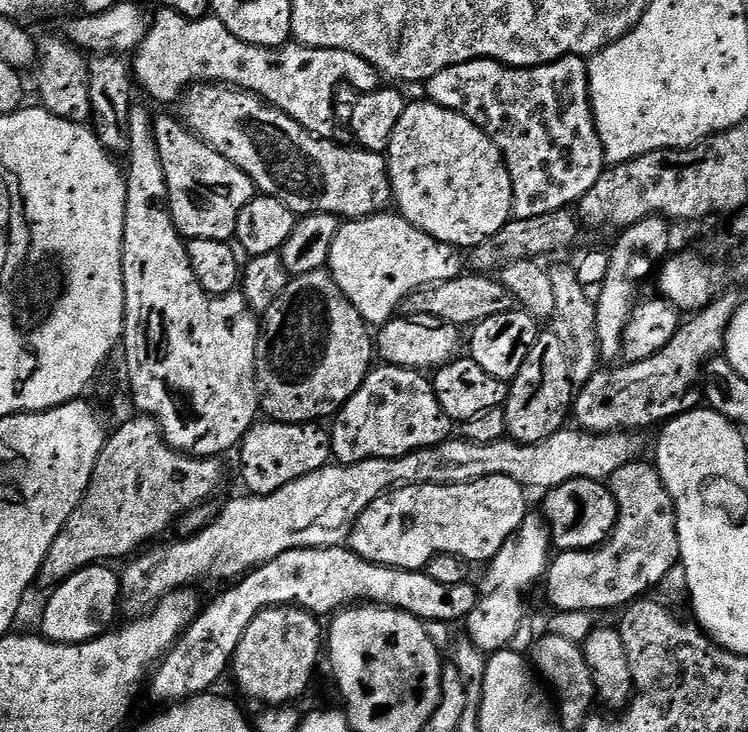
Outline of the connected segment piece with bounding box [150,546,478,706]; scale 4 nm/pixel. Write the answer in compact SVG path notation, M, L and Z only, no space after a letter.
M347 546L338 548L299 548L286 550L286 554L278 554L270 562L253 568L251 572L239 577L212 605L205 607L196 619L184 629L174 647L164 655L164 659L156 665L150 676L152 696L160 706L171 706L182 700L189 700L192 696L207 693L220 680L220 675L229 671L232 656L236 653L238 642L242 634L246 634L246 626L262 610L267 608L283 608L295 606L305 608L317 618L328 618L349 606L383 606L397 608L400 612L410 614L422 622L442 622L455 625L455 620L467 621L476 605L478 595L477 585L472 582L442 586L442 582L434 582L427 570L411 572L401 568L387 568L381 564L372 564L363 560L359 554Z

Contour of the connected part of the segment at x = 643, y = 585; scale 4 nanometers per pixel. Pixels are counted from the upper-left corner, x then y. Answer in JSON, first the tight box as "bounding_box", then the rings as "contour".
{"bounding_box":[546,458,680,614],"contour":[[[637,458],[631,464],[622,466],[610,481],[612,496],[620,508],[620,516],[612,535],[606,543],[586,552],[560,552],[551,557],[546,573],[548,580],[548,600],[557,612],[590,612],[599,614],[607,608],[623,609],[632,603],[649,595],[651,588],[656,588],[668,579],[671,568],[677,567],[680,558],[680,543],[676,533],[676,507],[658,474],[655,463],[643,464],[643,459]]]}

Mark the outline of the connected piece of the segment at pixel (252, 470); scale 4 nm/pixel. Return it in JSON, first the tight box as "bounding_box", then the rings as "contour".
{"bounding_box":[238,422,333,496],"contour":[[[257,422],[244,435],[238,445],[240,452],[240,476],[249,493],[254,496],[269,496],[274,490],[282,490],[290,482],[298,478],[306,478],[306,474],[314,474],[314,470],[329,467],[333,459],[332,437],[327,427],[315,424],[277,424],[275,422]]]}

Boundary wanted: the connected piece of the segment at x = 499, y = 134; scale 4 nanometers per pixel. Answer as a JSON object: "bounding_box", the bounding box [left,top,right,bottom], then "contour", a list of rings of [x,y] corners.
{"bounding_box":[426,56,606,220],"contour":[[[563,56],[562,59],[556,60],[552,64],[540,64],[537,68],[509,68],[506,64],[499,64],[497,60],[471,60],[470,62],[462,62],[461,64],[455,64],[450,66],[446,70],[438,70],[438,74],[434,74],[426,82],[426,88],[428,88],[427,99],[433,104],[442,106],[443,108],[449,108],[454,110],[458,114],[462,114],[466,118],[470,118],[470,122],[474,122],[474,126],[478,126],[484,131],[485,134],[495,142],[498,146],[498,150],[504,156],[504,164],[508,167],[508,173],[510,174],[510,182],[512,183],[512,215],[515,219],[525,220],[526,218],[538,218],[538,214],[550,214],[554,210],[562,210],[563,208],[568,208],[569,206],[575,205],[579,200],[581,200],[585,194],[590,190],[590,186],[594,186],[594,182],[598,182],[600,175],[606,171],[606,161],[604,159],[604,147],[602,142],[598,138],[598,132],[596,130],[596,119],[592,114],[592,99],[588,96],[588,65],[586,63],[585,57],[583,56]]]}

